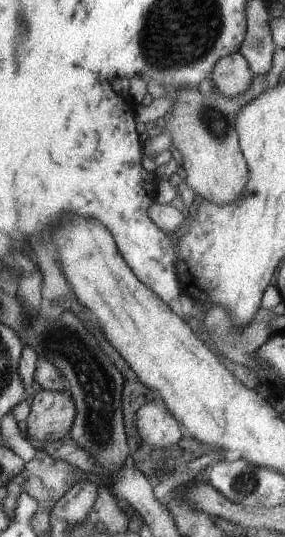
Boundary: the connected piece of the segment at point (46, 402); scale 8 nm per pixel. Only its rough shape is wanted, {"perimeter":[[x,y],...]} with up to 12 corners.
{"perimeter":[[40,389],[25,421],[38,446],[69,433],[75,403],[69,392]]}

